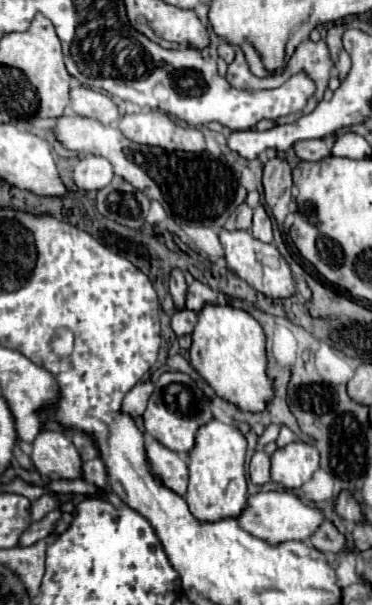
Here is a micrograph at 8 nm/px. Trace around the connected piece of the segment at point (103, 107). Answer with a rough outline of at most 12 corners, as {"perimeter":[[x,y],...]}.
{"perimeter":[[85,86],[71,88],[75,114],[111,124],[119,112],[111,96]]}

